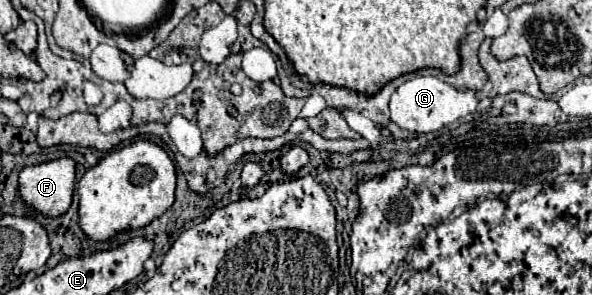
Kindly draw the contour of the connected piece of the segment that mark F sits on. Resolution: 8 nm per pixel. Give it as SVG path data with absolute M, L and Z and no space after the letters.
M59 158L27 166L19 174L19 196L43 216L55 218L69 210L75 188L75 162Z

